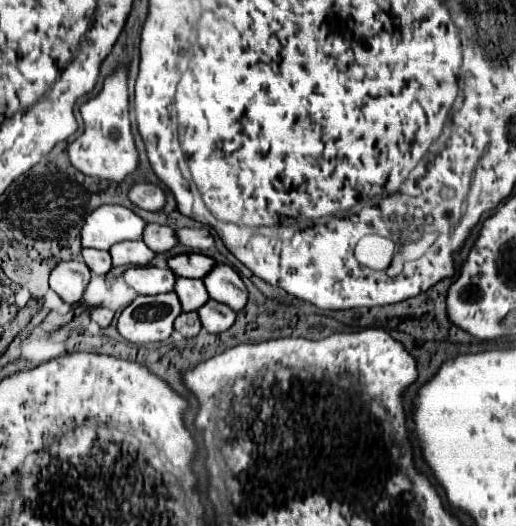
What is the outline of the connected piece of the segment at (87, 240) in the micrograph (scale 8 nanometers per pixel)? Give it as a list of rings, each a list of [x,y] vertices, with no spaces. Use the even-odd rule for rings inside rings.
[[[101,205],[85,221],[81,239],[83,247],[111,249],[119,241],[143,237],[147,221],[123,205]]]

